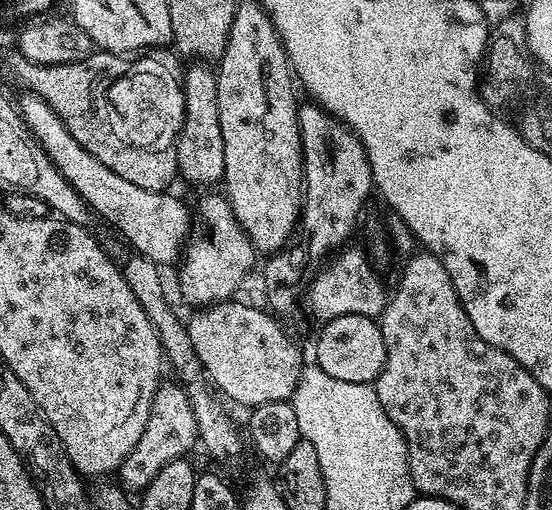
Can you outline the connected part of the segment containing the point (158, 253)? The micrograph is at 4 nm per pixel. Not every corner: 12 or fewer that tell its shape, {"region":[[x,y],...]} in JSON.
{"region":[[29,92],[16,105],[64,180],[131,251],[177,263],[192,234],[173,193],[139,188],[76,144]]}

